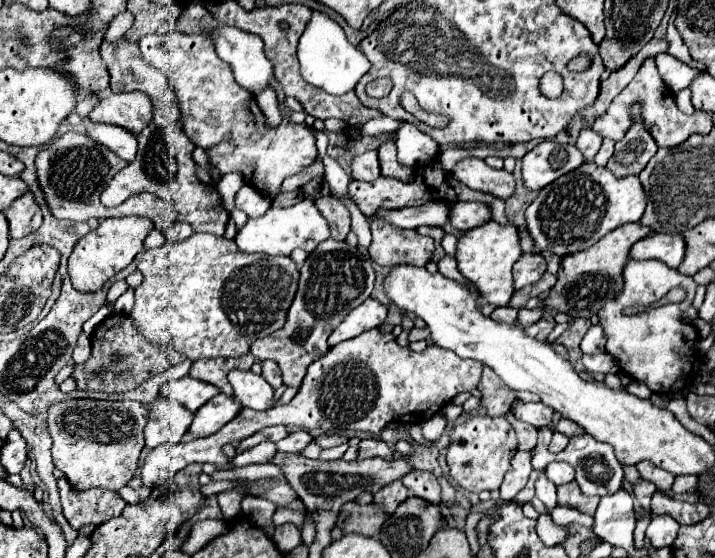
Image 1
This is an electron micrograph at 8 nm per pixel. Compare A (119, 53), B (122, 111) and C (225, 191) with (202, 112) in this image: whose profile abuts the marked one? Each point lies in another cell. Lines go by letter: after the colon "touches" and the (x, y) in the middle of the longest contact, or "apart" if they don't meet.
A: touches (147, 60)
B: apart
C: touches (239, 173)

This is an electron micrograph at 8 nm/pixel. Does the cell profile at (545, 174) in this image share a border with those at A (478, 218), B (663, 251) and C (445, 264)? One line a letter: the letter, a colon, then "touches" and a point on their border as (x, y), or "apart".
A: apart
B: apart
C: apart

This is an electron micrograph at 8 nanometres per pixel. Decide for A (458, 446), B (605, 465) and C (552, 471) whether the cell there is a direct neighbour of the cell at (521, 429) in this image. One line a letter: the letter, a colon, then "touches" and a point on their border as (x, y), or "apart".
A: touches (513, 430)
B: touches (537, 439)
C: apart

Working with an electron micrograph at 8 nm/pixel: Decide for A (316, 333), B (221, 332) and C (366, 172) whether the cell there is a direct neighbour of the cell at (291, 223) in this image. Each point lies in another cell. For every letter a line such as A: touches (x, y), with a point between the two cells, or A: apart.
A: touches (319, 244)
B: touches (258, 252)
C: apart

